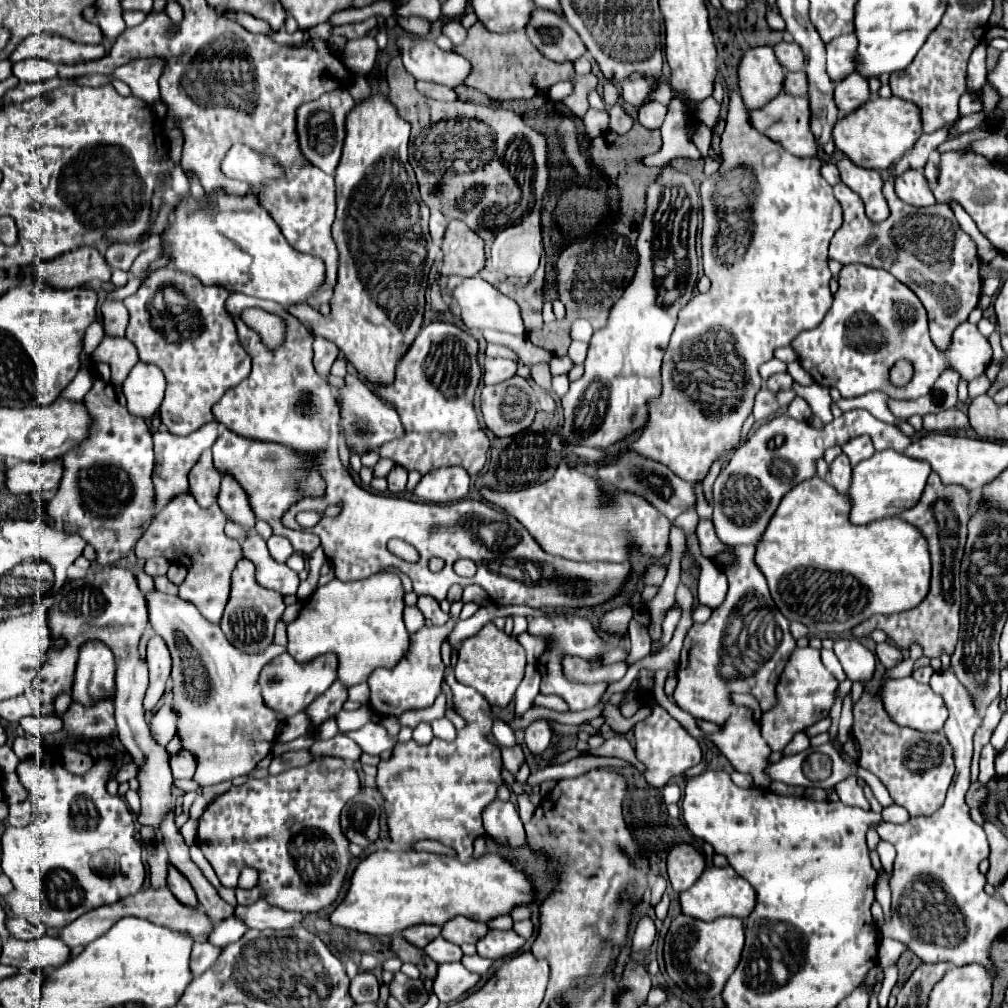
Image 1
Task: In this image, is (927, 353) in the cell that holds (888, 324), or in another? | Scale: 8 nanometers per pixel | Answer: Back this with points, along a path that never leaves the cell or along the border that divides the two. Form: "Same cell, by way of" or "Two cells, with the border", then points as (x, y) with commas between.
Same cell, by way of (900, 351)

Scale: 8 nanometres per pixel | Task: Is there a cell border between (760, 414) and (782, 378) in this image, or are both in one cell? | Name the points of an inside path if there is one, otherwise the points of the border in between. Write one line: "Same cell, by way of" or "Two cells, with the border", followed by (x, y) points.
Two cells, with the border (764, 386), (766, 386), (767, 389), (770, 389), (772, 392), (775, 393), (778, 393), (779, 391), (788, 391), (795, 387)

